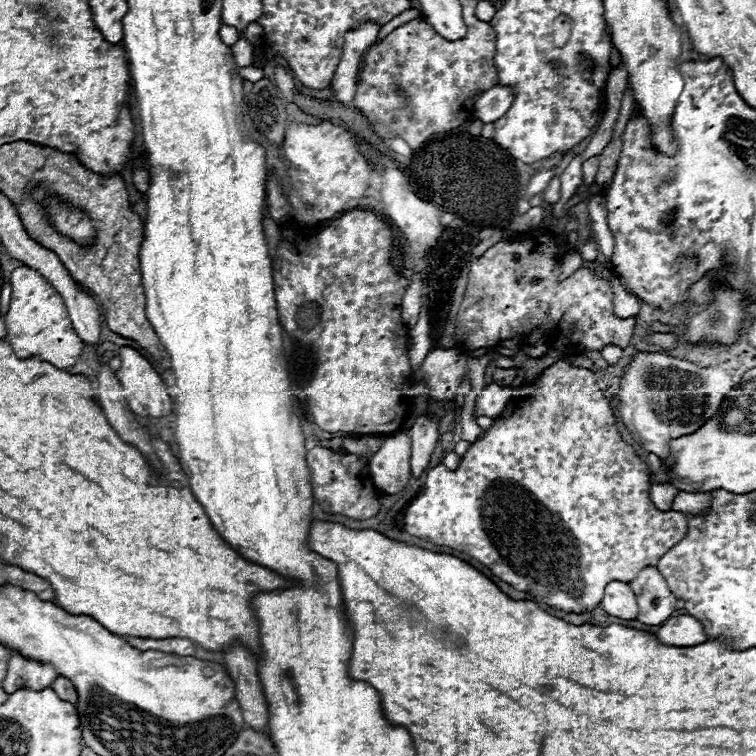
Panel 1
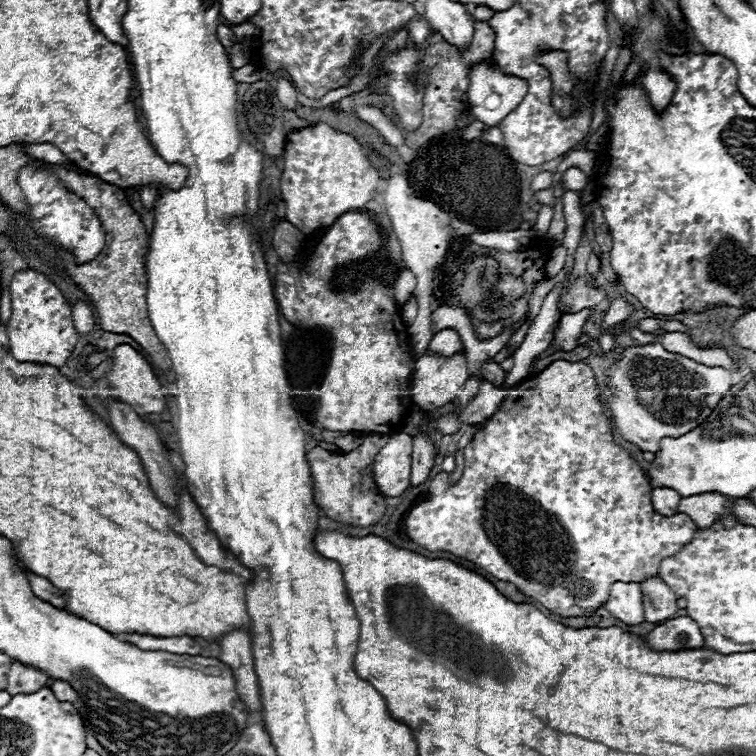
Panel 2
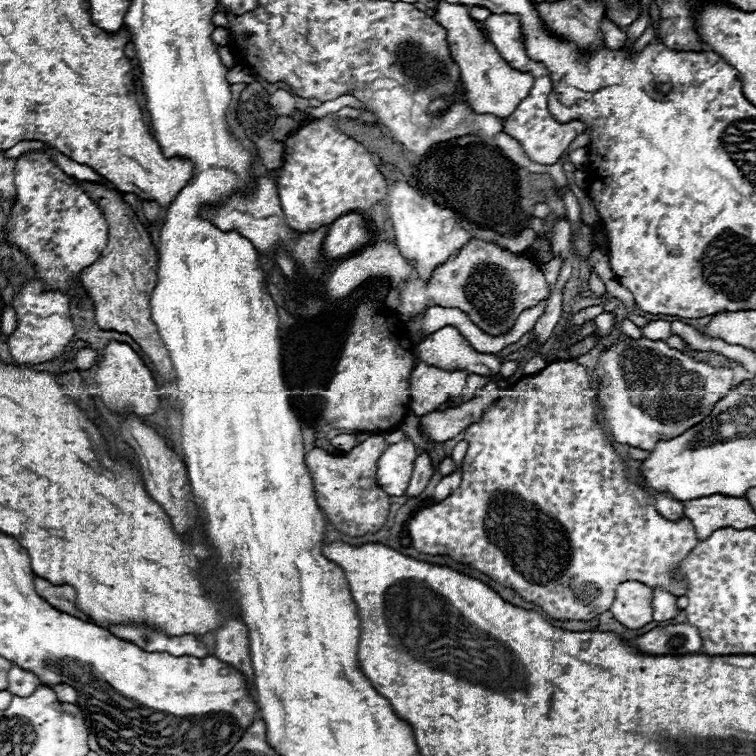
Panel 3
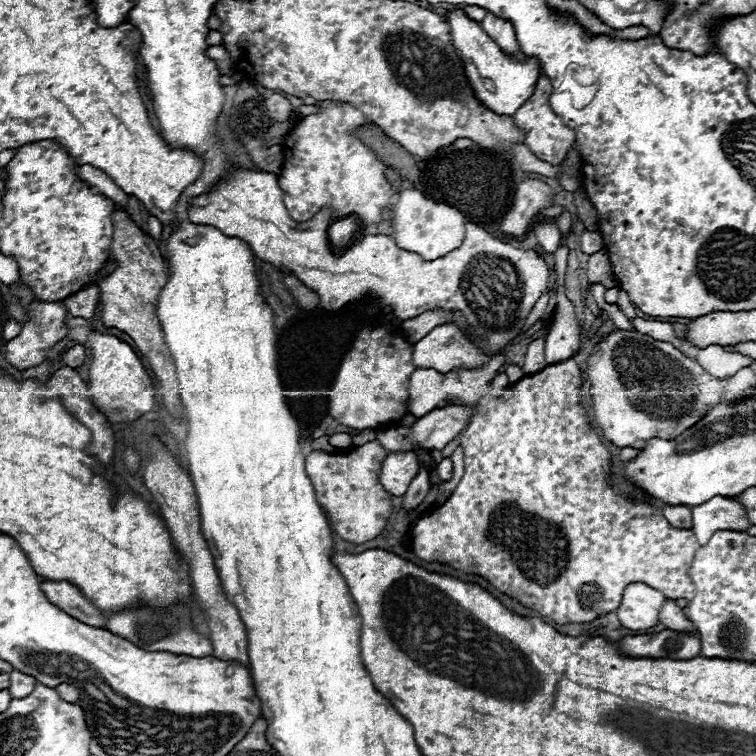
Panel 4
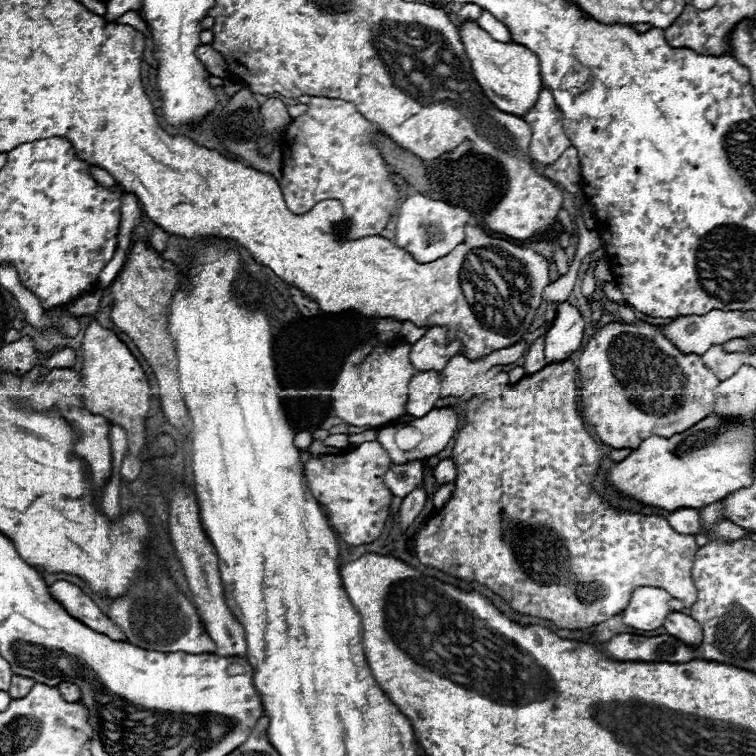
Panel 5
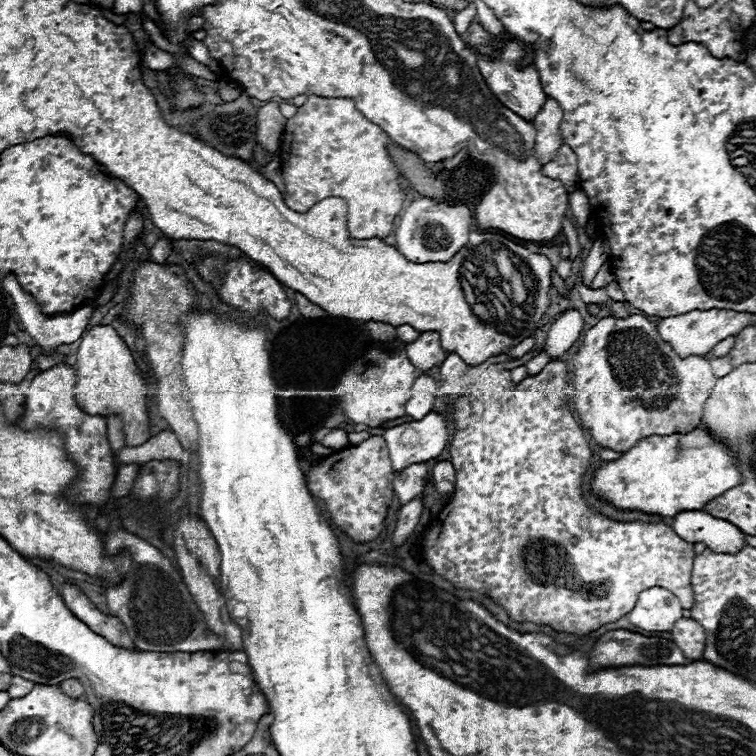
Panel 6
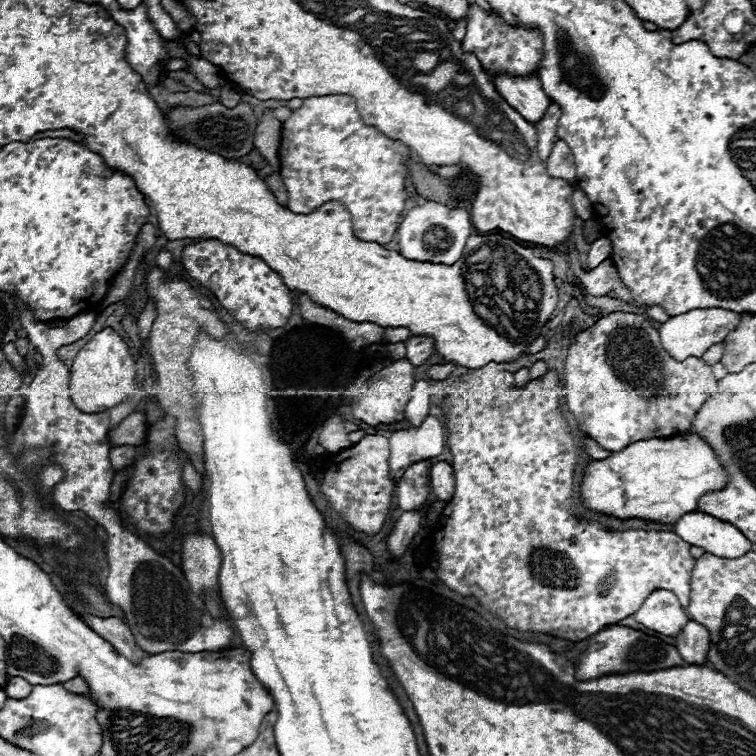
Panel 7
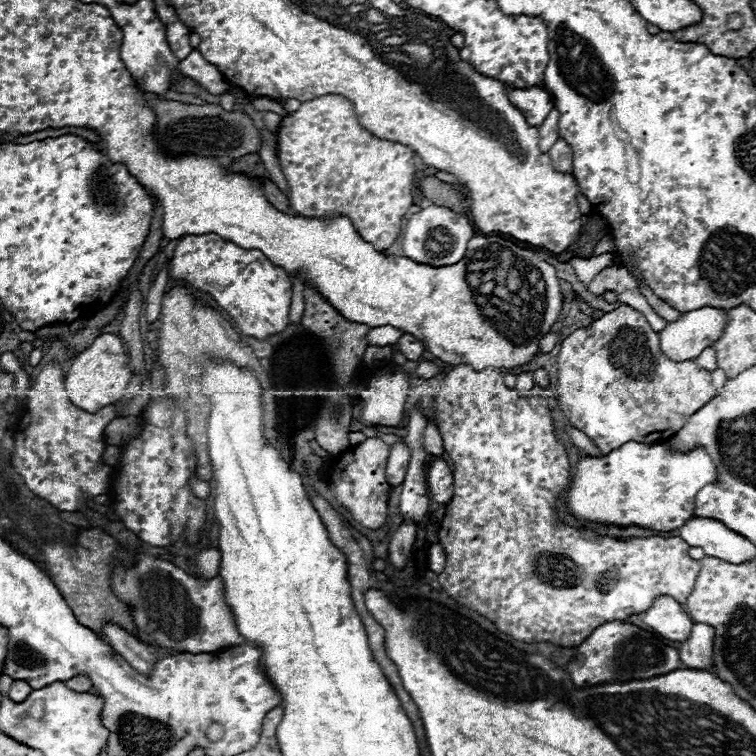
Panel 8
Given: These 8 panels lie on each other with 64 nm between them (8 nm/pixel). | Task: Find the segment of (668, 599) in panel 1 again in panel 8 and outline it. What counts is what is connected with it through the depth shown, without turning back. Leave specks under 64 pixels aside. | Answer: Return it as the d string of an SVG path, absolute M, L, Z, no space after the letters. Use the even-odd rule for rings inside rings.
M694 624L690 636L680 644L680 660L688 668L710 670L712 668L712 646L714 646L714 628L708 624Z

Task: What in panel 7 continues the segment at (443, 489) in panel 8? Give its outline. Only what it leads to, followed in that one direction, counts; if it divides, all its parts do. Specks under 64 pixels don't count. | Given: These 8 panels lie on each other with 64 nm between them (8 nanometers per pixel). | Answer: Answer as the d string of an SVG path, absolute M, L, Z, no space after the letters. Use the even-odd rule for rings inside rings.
M438 462L430 468L430 488L438 500L450 500L454 494L454 470L448 462Z

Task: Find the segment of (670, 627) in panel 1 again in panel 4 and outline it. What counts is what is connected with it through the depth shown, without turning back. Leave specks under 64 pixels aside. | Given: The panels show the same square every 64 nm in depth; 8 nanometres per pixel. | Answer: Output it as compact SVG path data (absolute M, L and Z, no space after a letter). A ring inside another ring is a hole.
M662 630L658 634L628 636L618 642L620 650L634 658L672 658L688 660L700 654L700 638L688 632Z

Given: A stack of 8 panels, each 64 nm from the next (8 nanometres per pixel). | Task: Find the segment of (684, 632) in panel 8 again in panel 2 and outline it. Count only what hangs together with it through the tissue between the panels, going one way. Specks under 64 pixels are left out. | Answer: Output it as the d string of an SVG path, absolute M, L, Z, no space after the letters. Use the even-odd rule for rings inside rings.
M614 582L604 608L618 620L626 624L644 622L642 592L636 582Z

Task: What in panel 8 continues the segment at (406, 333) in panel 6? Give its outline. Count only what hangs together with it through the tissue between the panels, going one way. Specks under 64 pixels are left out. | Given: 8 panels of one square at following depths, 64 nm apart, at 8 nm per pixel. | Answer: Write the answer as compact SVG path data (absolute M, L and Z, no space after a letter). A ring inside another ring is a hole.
M378 326L372 328L368 334L370 344L378 344L378 346L386 346L386 344L394 344L394 340L400 340L404 336L402 330L396 330L392 326Z

